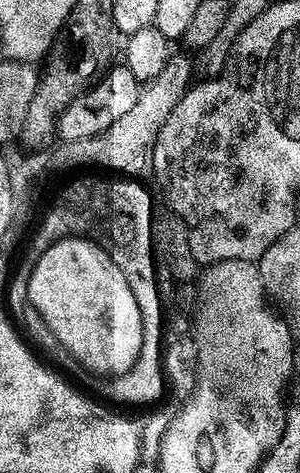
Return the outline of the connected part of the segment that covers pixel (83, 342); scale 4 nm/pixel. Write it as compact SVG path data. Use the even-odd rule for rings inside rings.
M65 236L63 240L52 240L49 245L41 256L35 257L33 270L28 273L28 302L34 306L35 310L38 310L38 313L42 314L46 325L50 326L50 330L54 332L55 338L58 338L58 342L70 353L81 369L84 367L86 371L93 372L96 376L104 376L103 378L121 376L123 372L132 368L142 348L142 314L138 310L138 304L134 302L134 294L130 294L130 286L126 278L122 278L122 270L114 266L111 255L106 254L106 250L99 244L95 244L91 238Z

